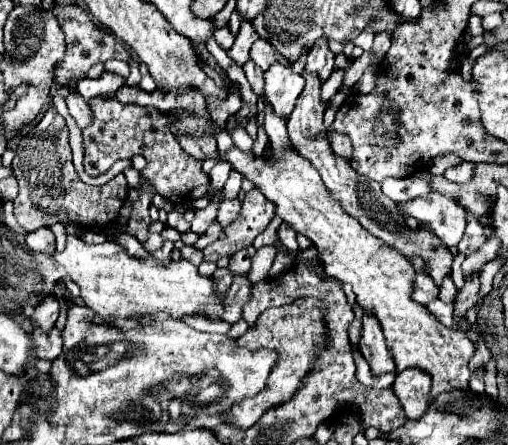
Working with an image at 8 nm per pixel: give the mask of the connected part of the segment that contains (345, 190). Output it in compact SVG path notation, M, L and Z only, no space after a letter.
M306 71L302 73L302 77L306 79L306 87L298 97L298 105L294 109L294 113L290 115L286 127L288 127L288 137L292 147L306 157L314 169L320 173L326 189L330 191L330 195L342 205L342 209L346 209L348 215L352 215L368 233L372 233L374 237L382 239L386 245L390 245L392 249L396 249L402 257L406 257L408 261L412 257L420 257L426 263L426 271L432 277L432 281L440 287L442 279L446 275L450 275L450 267L452 267L452 253L446 245L442 245L442 241L438 237L434 237L428 229L418 227L418 229L406 229L404 217L400 215L396 203L392 199L388 199L382 191L380 191L380 183L354 173L354 169L350 167L348 159L336 155L328 143L328 135L326 135L326 127L322 123L324 117L324 103L320 101L320 87L322 83L318 81L318 77L310 77Z

